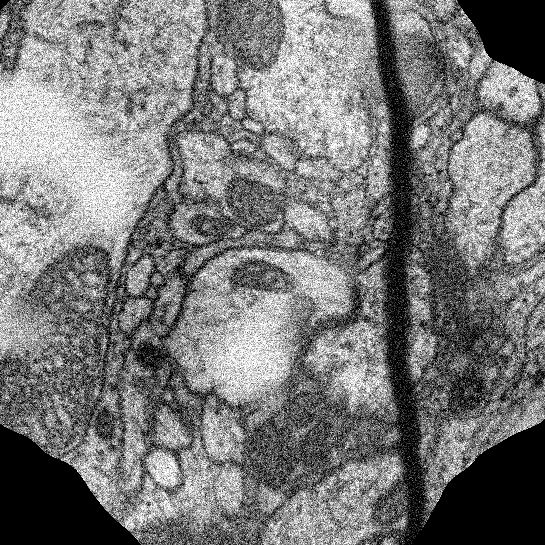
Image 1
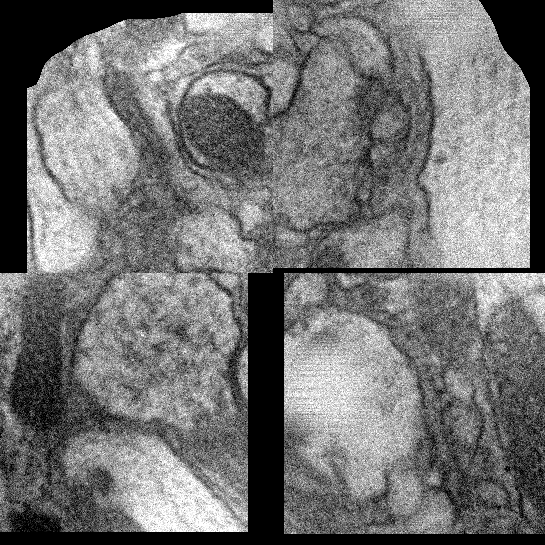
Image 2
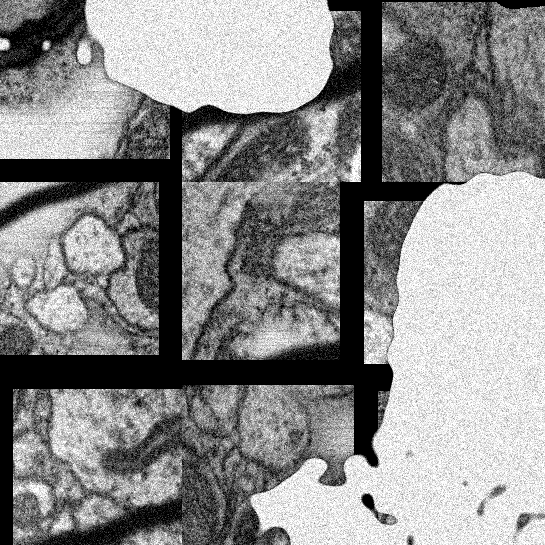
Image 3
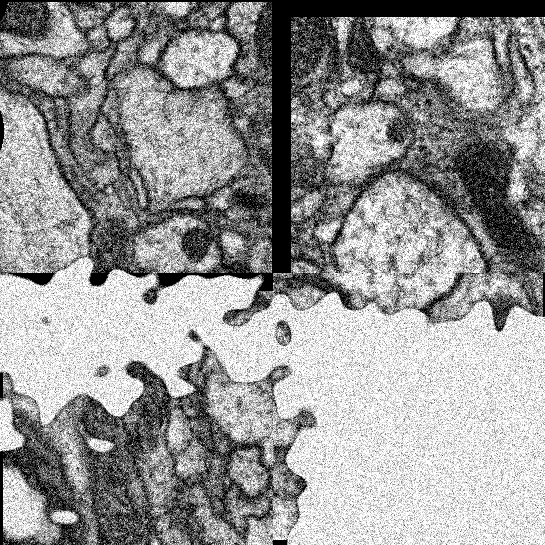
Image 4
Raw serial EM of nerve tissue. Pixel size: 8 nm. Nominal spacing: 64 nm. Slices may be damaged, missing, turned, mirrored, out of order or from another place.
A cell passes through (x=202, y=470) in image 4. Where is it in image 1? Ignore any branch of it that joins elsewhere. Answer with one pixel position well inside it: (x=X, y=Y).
(x=138, y=309)

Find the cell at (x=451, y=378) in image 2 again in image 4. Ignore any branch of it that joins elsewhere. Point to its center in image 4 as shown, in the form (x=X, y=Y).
(x=179, y=437)

